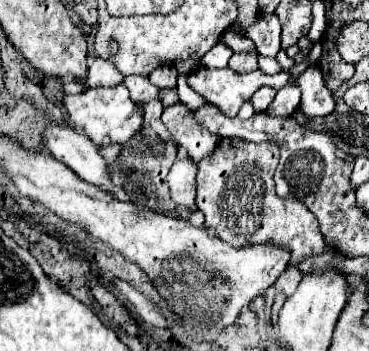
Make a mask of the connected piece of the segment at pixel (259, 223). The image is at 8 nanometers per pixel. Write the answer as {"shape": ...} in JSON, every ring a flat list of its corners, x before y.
{"shape":[[238,137,220,139,214,155,198,165,196,207,206,217,206,227,234,247,248,243,274,243,290,249,290,265,324,251,324,237,316,217,296,199,280,199,274,191,274,169,278,165,276,143,252,143]]}

